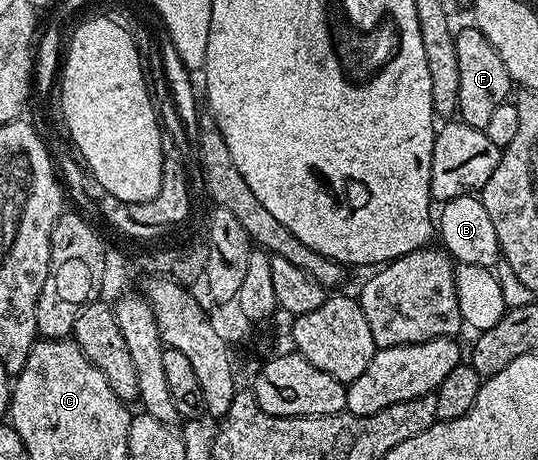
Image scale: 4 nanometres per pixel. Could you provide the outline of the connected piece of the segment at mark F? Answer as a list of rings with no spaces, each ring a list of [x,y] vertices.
[[[466,25],[462,31],[456,32],[455,57],[459,57],[457,115],[460,122],[484,129],[494,109],[510,98],[511,80],[507,65],[503,65],[499,53],[495,53],[491,41],[487,41],[487,37],[483,37],[483,33],[479,33],[479,29],[472,25]]]

